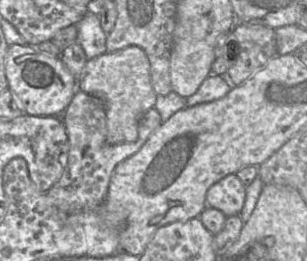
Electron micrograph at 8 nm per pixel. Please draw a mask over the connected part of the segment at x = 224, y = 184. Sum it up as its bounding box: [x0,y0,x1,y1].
[206,173,246,217]

